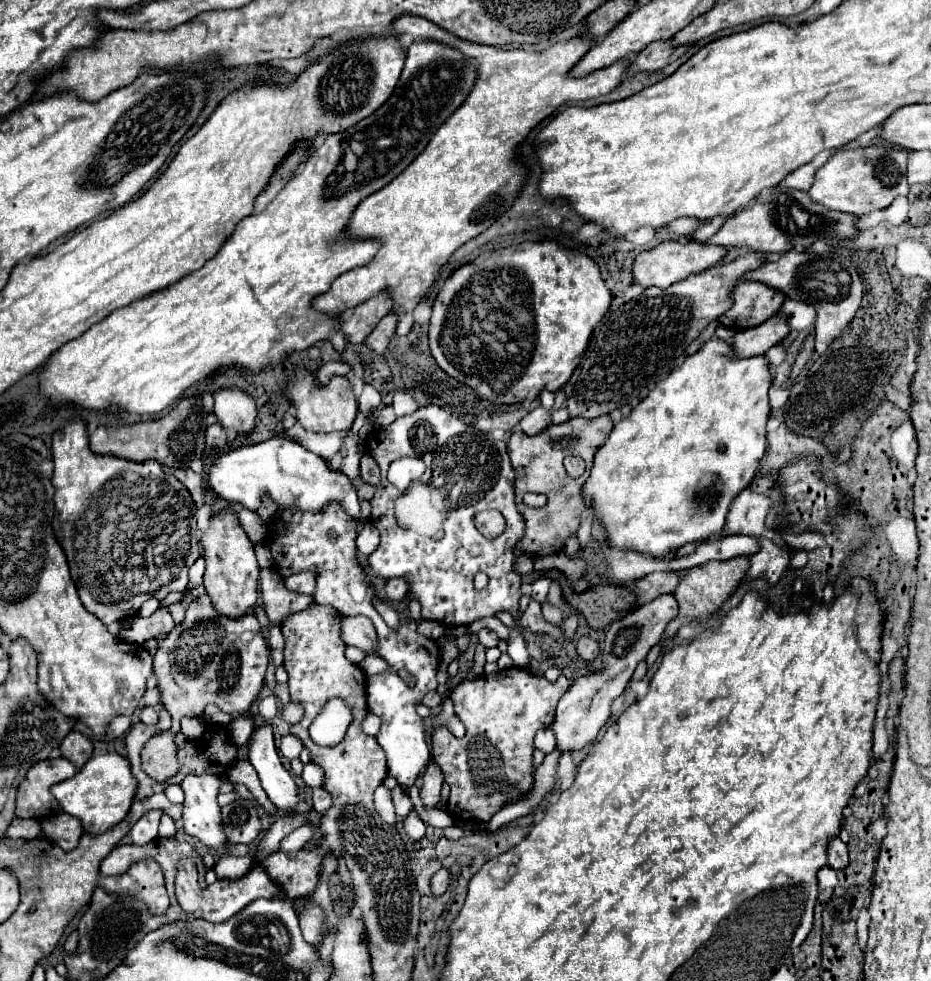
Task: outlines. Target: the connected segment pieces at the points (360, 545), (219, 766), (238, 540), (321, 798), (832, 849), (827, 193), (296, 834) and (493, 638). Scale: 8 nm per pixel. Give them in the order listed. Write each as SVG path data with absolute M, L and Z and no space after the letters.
M365 523L363 529L359 531L357 535L357 549L363 553L363 555L371 555L379 545L379 531L375 529L373 523Z
M207 729L205 735L195 741L175 735L175 745L179 771L173 775L173 783L181 783L181 779L189 773L227 775L227 767L235 761L235 745L225 729Z
M225 509L211 519L211 525L201 539L201 547L207 561L203 587L211 597L213 607L221 615L227 615L229 619L241 619L243 615L249 613L249 609L253 609L257 601L259 565L255 559L253 543L247 539L245 531L241 529L235 509Z
M321 787L321 789L313 789L313 809L319 813L325 813L331 807L331 795Z
M831 837L827 843L827 859L829 859L829 867L843 869L847 865L847 845L839 839L839 837Z
M881 145L839 149L821 169L817 169L815 181L807 193L813 203L819 203L833 211L865 215L875 209L885 209L893 203L895 197L909 193L907 151L883 151Z
M307 823L307 825L295 829L293 833L289 833L289 835L281 841L280 850L283 851L285 855L289 855L289 857L297 855L297 851L301 851L301 847L303 847L307 841L313 839L315 831L317 831L317 827L315 827L313 823Z
M481 629L479 633L477 633L477 639L479 639L479 643L481 645L485 645L485 647L497 647L497 643L499 643L499 637L497 637L497 633L493 633L491 629Z

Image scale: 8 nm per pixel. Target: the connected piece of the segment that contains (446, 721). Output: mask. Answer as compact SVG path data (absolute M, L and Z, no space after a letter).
M445 699L445 703L441 705L441 711L433 717L433 725L431 725L431 729L437 731L439 727L449 729L449 731L451 731L455 737L459 737L459 739L465 735L465 727L463 723L459 721L459 717L455 715L451 699Z

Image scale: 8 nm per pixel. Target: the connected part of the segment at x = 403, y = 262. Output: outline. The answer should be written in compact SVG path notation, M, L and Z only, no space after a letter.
M399 15L391 27L399 35L409 35L411 39L431 39L439 43L447 43L449 47L461 49L465 55L475 57L479 63L477 67L477 81L467 95L467 99L461 103L461 107L435 131L423 153L403 171L399 173L389 185L379 189L377 193L363 199L357 209L353 211L347 227L345 237L349 239L377 239L381 243L379 253L361 267L355 267L353 271L343 273L337 277L331 285L331 289L319 297L313 299L313 309L321 311L329 317L341 317L347 309L357 307L359 303L367 301L369 297L375 297L379 293L391 293L393 297L393 309L391 313L399 315L397 323L397 335L407 335L413 327L413 309L429 289L429 285L435 281L439 269L447 263L447 259L453 255L457 247L467 243L469 239L477 237L481 231L491 227L499 215L511 207L513 199L517 197L523 181L525 181L525 169L515 163L515 149L517 145L527 137L527 133L545 117L549 117L557 107L569 103L569 101L585 101L593 97L607 95L617 87L621 81L627 63L615 63L611 67L599 69L589 73L587 77L567 77L567 71L581 59L583 51L589 49L587 39L569 39L569 41L557 41L549 45L543 51L525 51L525 49L495 49L491 45L479 45L471 41L463 41L455 37L453 33L441 29L439 25L421 19L417 15Z

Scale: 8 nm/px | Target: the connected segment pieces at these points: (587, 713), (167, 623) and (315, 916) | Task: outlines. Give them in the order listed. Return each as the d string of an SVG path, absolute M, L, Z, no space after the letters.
M671 593L659 595L653 601L649 601L647 605L637 607L633 613L615 621L609 627L609 631L605 635L603 655L601 655L603 671L575 679L575 683L569 687L569 691L559 699L557 717L551 725L551 729L555 733L557 749L561 753L571 753L571 751L583 749L597 737L599 729L609 721L609 707L611 707L613 699L625 691L635 667L647 657L649 649L659 643L667 623L671 619L675 619L677 613L679 613L679 605L677 605L675 597Z
M159 607L151 617L135 617L131 629L121 629L121 637L129 643L143 645L149 639L155 639L159 635L167 635L175 627L175 621L169 613L169 607Z
M307 899L305 911L299 915L299 925L307 943L315 945L323 933L323 911Z

